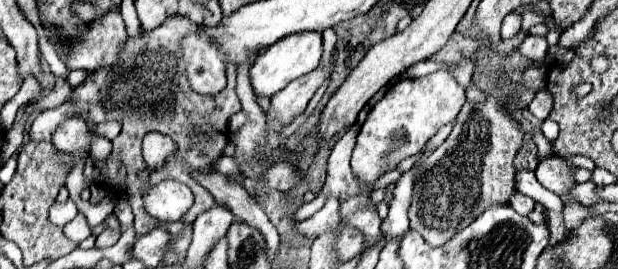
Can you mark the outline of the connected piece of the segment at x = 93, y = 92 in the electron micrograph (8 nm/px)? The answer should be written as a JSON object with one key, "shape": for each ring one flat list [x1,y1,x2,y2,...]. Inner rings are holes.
{"shape":[[173,16,173,18,167,18,165,24,161,24,159,28,139,38,129,38,121,52,121,62,115,70,93,72,85,84,75,88,71,102,65,102,51,110,43,110,29,130,31,140,51,142,51,134,55,132,55,128,65,118,71,118,71,116,81,116,81,118,89,116,95,124,105,120,121,120,125,134,119,134,119,138,115,138,111,158,107,162,97,162,97,166,101,170,103,182,113,182,117,178,119,164,121,162,125,164,127,176,119,184,119,192,121,192,119,196,127,198,133,208,137,234,145,234,147,230,153,230,159,226,157,218,147,214,143,208,143,192,145,192,143,188,159,184,161,180,169,180,169,178,181,180,195,194,195,202,189,208,189,212,181,220,165,224,165,230,169,232,179,232,183,224,193,222,195,216,199,216,201,212,217,204,203,186,199,186,195,180,189,178,189,172,215,170,213,166,229,142,229,130,227,130,229,116,241,110,241,102,235,94,235,68,227,68,227,88,217,96,199,96,187,84,187,76,183,72,183,60,179,60,179,40,187,32,193,32,195,28,197,24,193,24,191,20,183,16],[217,110,223,110,223,118,217,116],[147,132,159,132,173,138,173,142,177,144,177,150,173,156,167,158,167,162,161,168,151,170,149,182,141,182,137,174,147,168,141,154,141,140]]}

